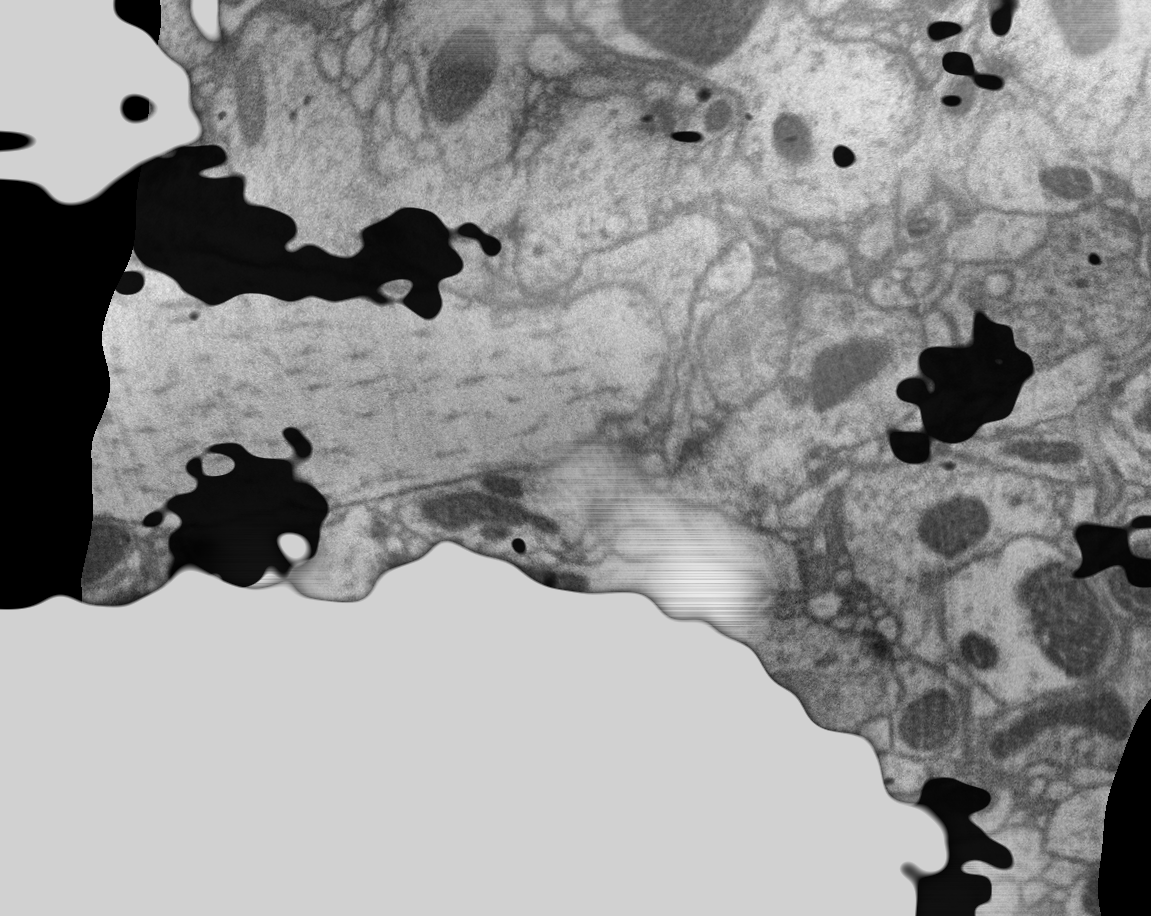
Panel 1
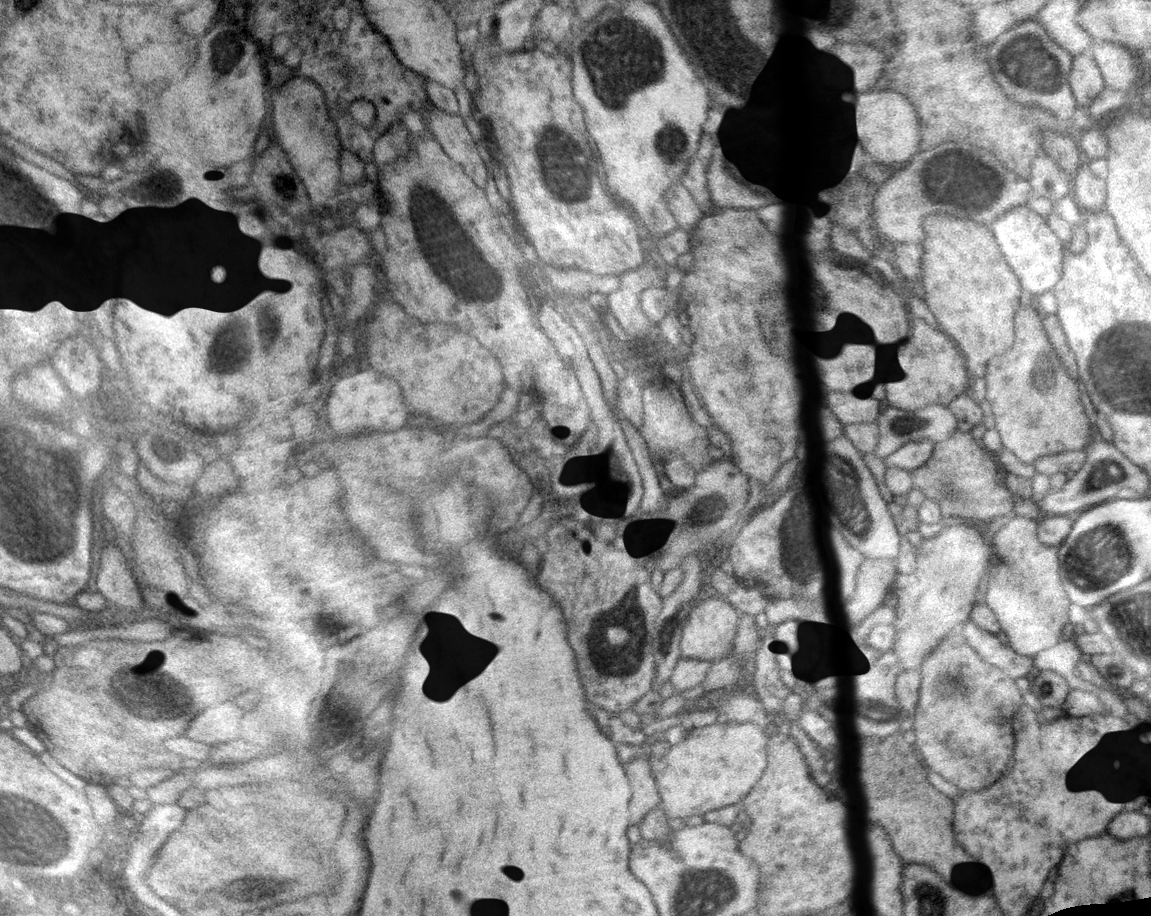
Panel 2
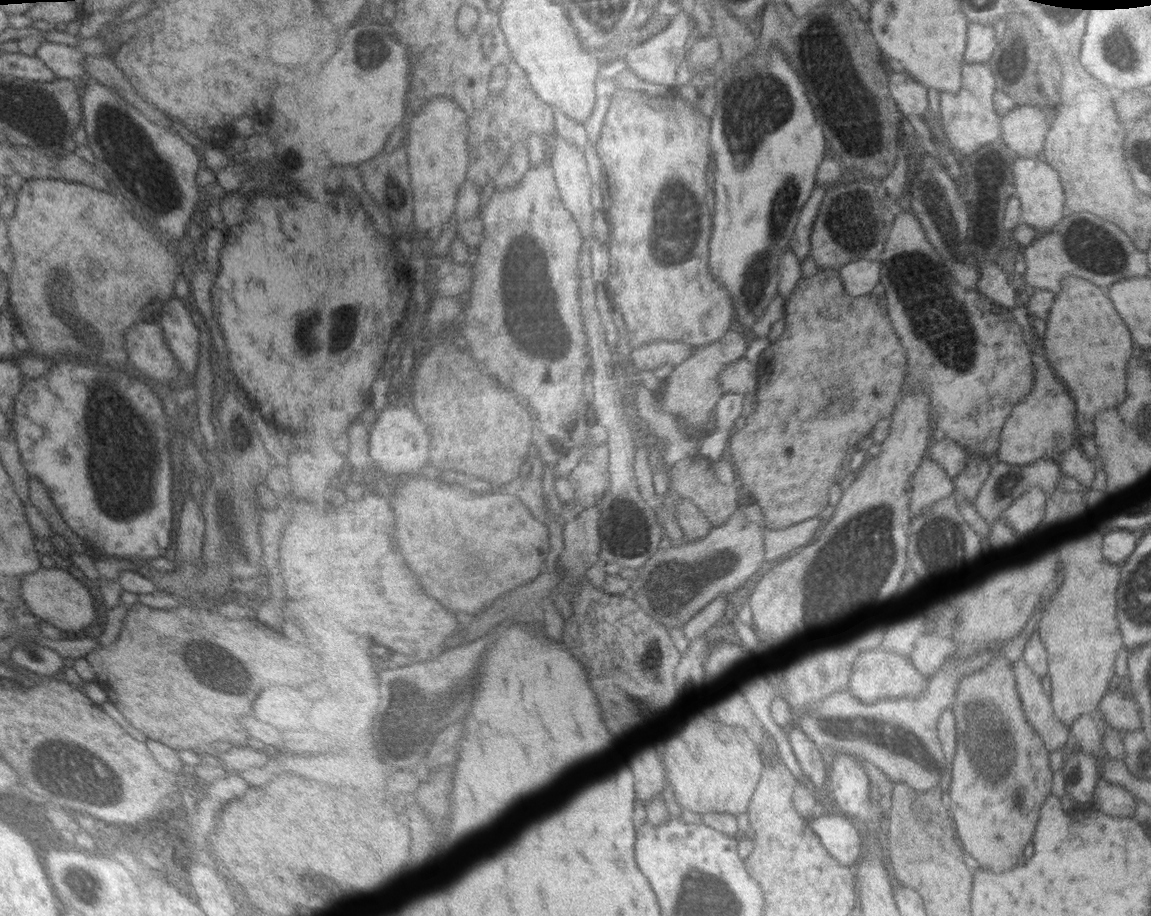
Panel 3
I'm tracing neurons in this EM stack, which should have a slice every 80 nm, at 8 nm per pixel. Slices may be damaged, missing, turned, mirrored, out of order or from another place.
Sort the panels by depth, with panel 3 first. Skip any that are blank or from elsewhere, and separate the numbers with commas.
3, 2, 1

